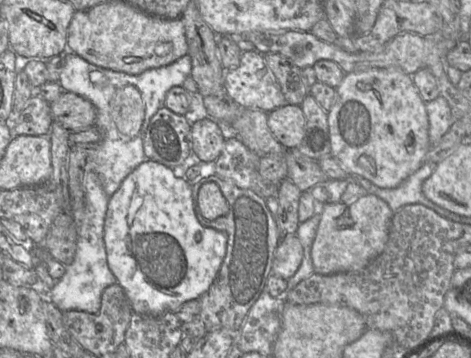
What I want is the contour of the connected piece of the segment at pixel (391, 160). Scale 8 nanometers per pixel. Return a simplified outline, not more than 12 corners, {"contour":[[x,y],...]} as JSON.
{"contour":[[394,68],[346,73],[327,113],[349,176],[395,188],[431,148]]}

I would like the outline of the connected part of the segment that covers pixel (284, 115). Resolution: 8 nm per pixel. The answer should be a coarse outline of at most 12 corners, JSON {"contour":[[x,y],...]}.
{"contour":[[300,105],[268,113],[268,127],[287,149],[306,133]]}

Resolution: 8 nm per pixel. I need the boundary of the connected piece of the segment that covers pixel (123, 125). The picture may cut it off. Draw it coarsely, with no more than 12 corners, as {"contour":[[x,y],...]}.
{"contour":[[134,85],[117,89],[111,118],[127,137],[142,134],[145,105]]}

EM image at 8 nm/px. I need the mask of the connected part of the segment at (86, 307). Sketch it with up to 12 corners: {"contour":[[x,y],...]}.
{"contour":[[85,165],[84,206],[72,210],[74,260],[49,290],[62,312],[96,314],[118,283],[107,263],[109,196]]}

